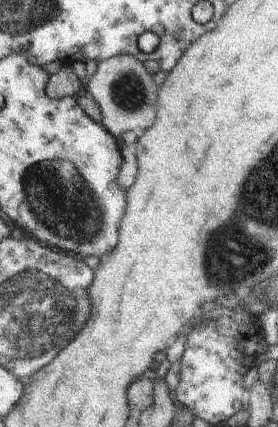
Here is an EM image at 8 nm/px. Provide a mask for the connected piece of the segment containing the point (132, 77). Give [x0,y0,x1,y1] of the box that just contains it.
[87,55,158,139]

